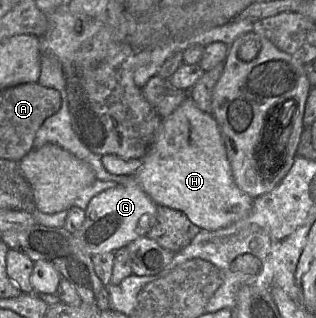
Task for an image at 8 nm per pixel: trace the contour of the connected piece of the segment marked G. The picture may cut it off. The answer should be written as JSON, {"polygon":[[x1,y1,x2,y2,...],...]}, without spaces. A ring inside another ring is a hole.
{"polygon":[[134,180,129,184,117,184,94,196,85,211,82,226,73,237,78,247,90,257,105,252,115,252,135,239,145,236,153,226,158,205]]}

